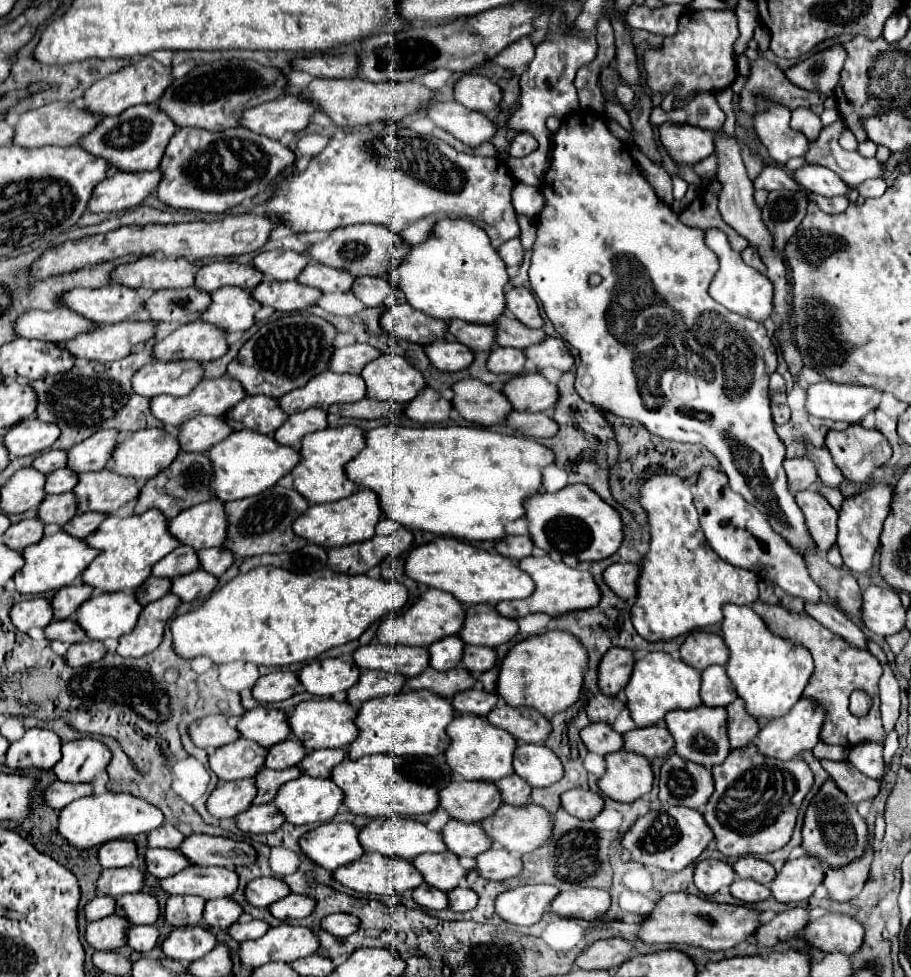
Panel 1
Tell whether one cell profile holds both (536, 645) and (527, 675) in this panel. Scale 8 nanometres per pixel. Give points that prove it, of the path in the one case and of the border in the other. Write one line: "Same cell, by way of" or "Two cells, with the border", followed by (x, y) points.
Same cell, by way of (534, 663)

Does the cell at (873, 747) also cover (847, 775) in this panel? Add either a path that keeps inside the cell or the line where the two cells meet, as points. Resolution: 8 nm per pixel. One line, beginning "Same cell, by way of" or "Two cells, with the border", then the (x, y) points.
Two cells, with the border (847, 761), (849, 761), (857, 770), (859, 770), (859, 772), (865, 774), (865, 776), (868, 776), (872, 779), (877, 779), (879, 781)

